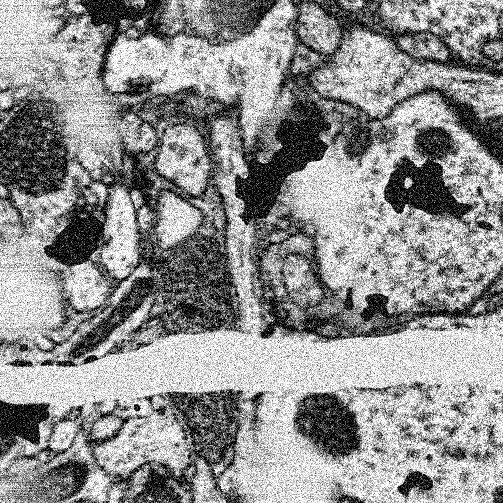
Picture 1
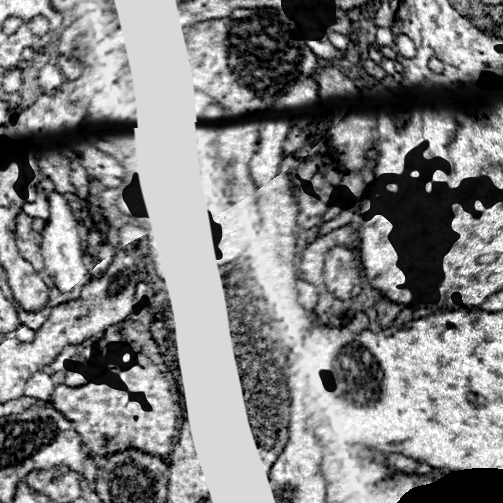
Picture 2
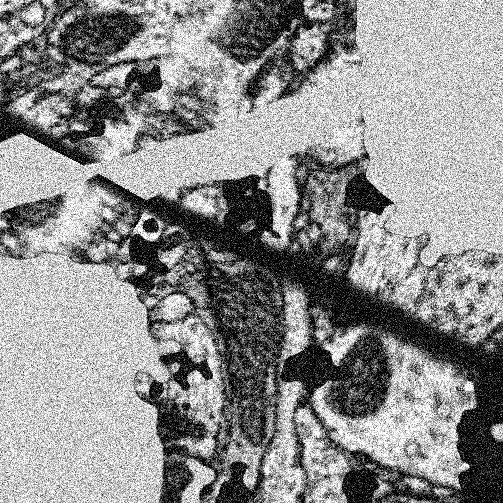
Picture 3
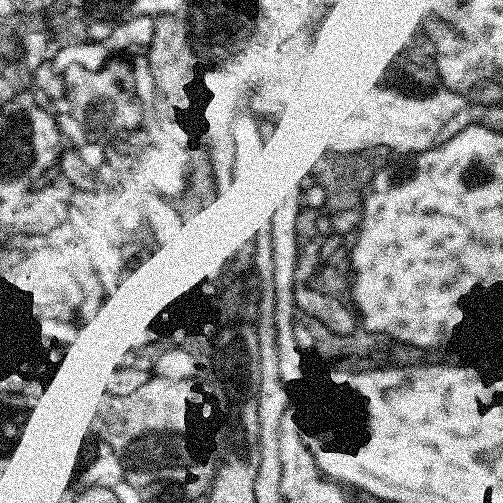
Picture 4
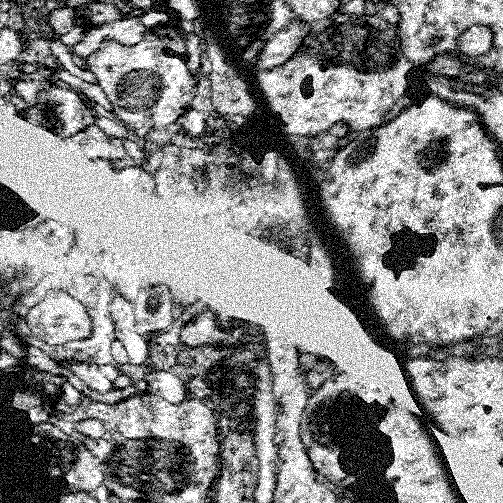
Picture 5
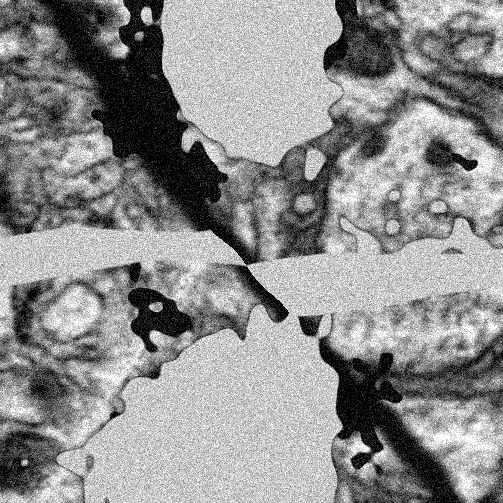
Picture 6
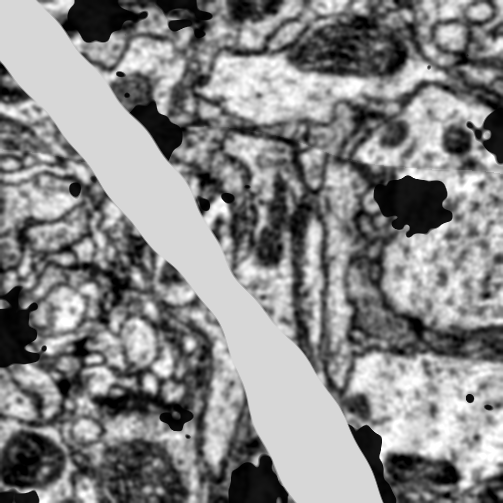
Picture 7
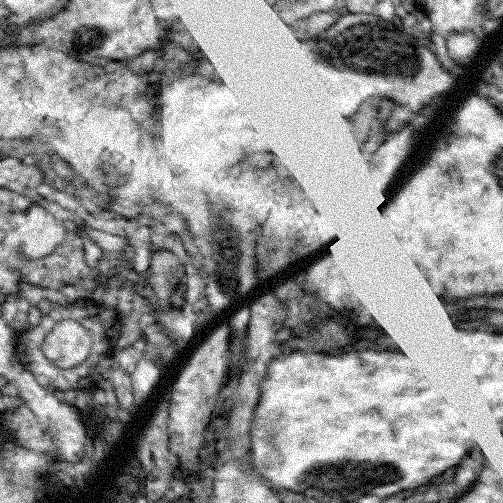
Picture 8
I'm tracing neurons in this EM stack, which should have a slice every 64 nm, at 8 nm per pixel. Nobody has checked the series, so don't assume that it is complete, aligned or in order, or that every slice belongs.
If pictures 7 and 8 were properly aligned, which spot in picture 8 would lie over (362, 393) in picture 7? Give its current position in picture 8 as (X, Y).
(278, 405)

